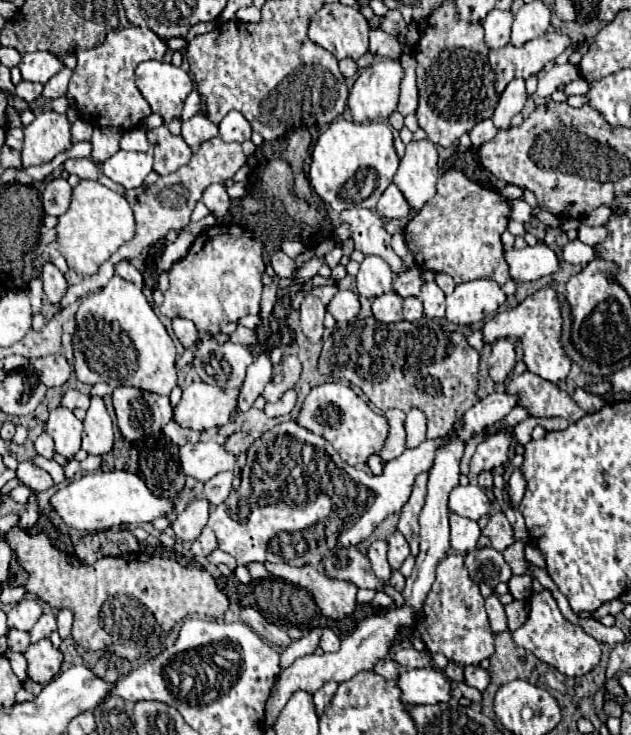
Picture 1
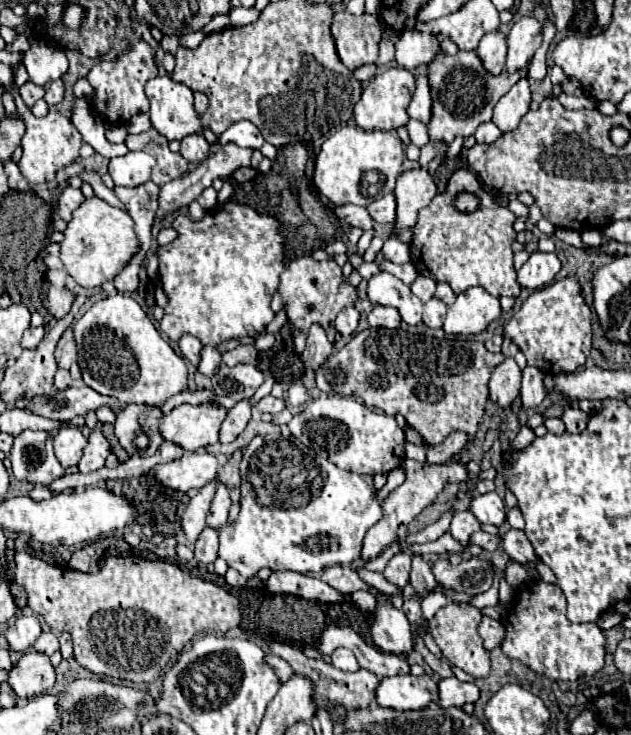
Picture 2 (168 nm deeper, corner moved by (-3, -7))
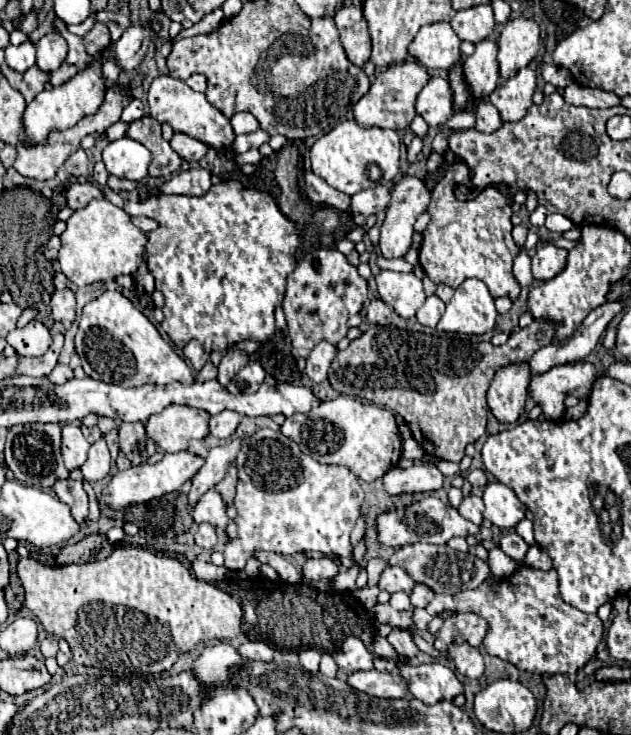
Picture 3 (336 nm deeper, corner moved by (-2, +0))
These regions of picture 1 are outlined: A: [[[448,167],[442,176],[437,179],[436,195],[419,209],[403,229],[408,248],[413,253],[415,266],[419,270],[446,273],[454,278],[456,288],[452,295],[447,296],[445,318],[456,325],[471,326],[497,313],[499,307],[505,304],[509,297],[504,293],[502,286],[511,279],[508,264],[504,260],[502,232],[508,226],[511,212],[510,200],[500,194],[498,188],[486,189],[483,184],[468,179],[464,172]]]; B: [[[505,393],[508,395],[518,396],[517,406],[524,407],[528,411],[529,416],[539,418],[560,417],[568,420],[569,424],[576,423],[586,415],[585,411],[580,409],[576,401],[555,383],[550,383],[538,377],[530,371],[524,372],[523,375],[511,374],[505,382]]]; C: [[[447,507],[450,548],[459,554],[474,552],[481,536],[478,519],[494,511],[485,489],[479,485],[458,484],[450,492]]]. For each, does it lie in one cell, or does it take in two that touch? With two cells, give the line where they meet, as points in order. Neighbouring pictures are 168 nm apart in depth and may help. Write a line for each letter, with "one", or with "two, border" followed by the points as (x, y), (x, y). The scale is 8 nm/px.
A: two, border (456, 285), (476, 278), (491, 278), (501, 286)
B: one
C: two, border (449, 513), (455, 512), (477, 522)

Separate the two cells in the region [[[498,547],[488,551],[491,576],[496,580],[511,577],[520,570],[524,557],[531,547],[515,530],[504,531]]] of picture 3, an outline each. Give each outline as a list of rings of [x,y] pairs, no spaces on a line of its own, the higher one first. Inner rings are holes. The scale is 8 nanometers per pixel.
[[[507,530],[504,531],[501,538],[499,542],[500,550],[515,561],[524,562],[524,557],[531,546],[522,539],[521,535],[518,535],[515,530]]]
[[[498,546],[488,551],[487,564],[490,566],[492,578],[501,580],[511,577],[513,573],[520,570],[522,563],[506,555]]]

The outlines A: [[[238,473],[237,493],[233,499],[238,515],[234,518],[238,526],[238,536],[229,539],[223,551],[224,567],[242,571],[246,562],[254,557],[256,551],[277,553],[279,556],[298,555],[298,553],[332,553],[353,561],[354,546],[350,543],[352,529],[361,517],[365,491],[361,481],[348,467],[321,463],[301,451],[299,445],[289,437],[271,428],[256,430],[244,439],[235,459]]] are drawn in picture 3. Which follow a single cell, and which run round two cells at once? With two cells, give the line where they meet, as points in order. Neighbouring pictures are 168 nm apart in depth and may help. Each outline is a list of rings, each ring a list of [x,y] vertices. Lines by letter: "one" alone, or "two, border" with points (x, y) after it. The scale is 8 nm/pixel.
A: one

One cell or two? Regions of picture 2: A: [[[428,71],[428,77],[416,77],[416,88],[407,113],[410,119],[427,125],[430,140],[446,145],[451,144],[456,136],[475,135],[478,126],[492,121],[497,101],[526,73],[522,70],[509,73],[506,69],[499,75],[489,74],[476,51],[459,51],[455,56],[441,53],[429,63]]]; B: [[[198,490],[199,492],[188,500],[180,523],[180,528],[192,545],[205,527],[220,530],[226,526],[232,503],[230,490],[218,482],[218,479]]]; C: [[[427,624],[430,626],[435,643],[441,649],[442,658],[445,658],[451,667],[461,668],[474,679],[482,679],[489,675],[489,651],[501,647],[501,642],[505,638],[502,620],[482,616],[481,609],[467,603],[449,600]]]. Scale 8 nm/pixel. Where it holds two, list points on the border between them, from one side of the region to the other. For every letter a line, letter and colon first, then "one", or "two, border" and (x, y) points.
A: two, border (428, 77), (431, 117), (427, 125)
B: two, border (218, 482), (205, 516), (207, 526)
C: two, border (482, 616), (476, 625), (476, 631), (482, 640), (482, 645), (488, 651)

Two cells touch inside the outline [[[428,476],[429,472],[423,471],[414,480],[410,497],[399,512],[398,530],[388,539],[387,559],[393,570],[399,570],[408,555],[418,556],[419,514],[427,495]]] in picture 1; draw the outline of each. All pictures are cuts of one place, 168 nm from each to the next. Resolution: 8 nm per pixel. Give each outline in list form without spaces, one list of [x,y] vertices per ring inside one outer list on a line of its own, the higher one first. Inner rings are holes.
[[[427,471],[417,476],[410,497],[399,512],[400,521],[398,521],[397,531],[400,531],[409,543],[412,556],[418,556],[419,552],[419,514],[427,495],[428,476]]]
[[[394,531],[390,539],[388,539],[387,559],[390,567],[393,570],[399,570],[406,557],[410,554],[409,543],[406,542],[404,535],[400,531]]]

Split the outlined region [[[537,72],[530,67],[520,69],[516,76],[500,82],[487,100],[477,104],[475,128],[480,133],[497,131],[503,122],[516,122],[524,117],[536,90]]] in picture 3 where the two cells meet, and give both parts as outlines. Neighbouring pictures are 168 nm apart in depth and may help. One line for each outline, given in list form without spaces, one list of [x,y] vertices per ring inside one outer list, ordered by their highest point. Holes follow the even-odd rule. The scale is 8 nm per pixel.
[[[530,67],[520,69],[516,76],[500,82],[487,97],[500,113],[502,122],[516,122],[524,117],[532,103],[536,90],[537,72]]]
[[[482,100],[475,110],[475,128],[480,133],[492,133],[503,125],[500,113],[490,101]]]

